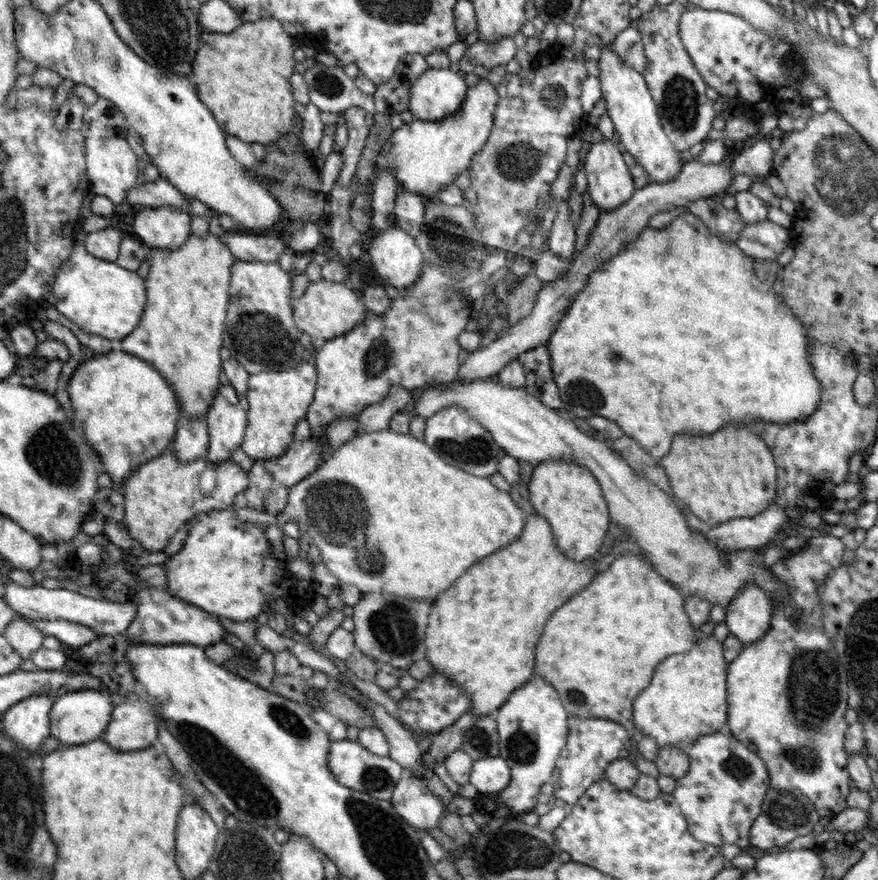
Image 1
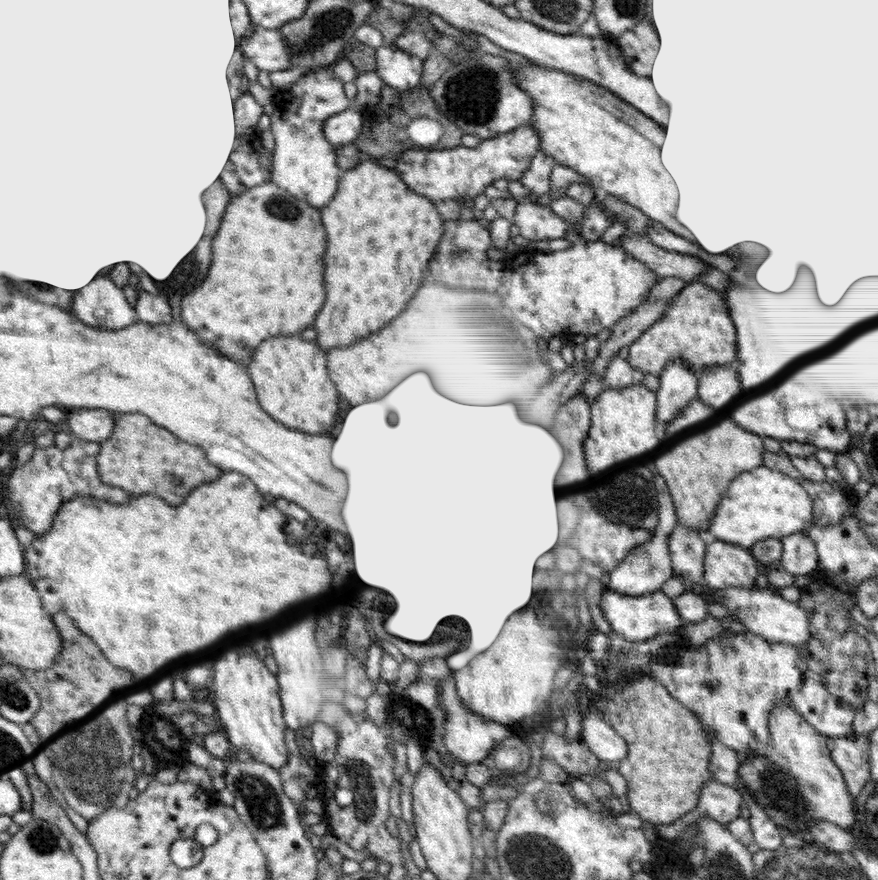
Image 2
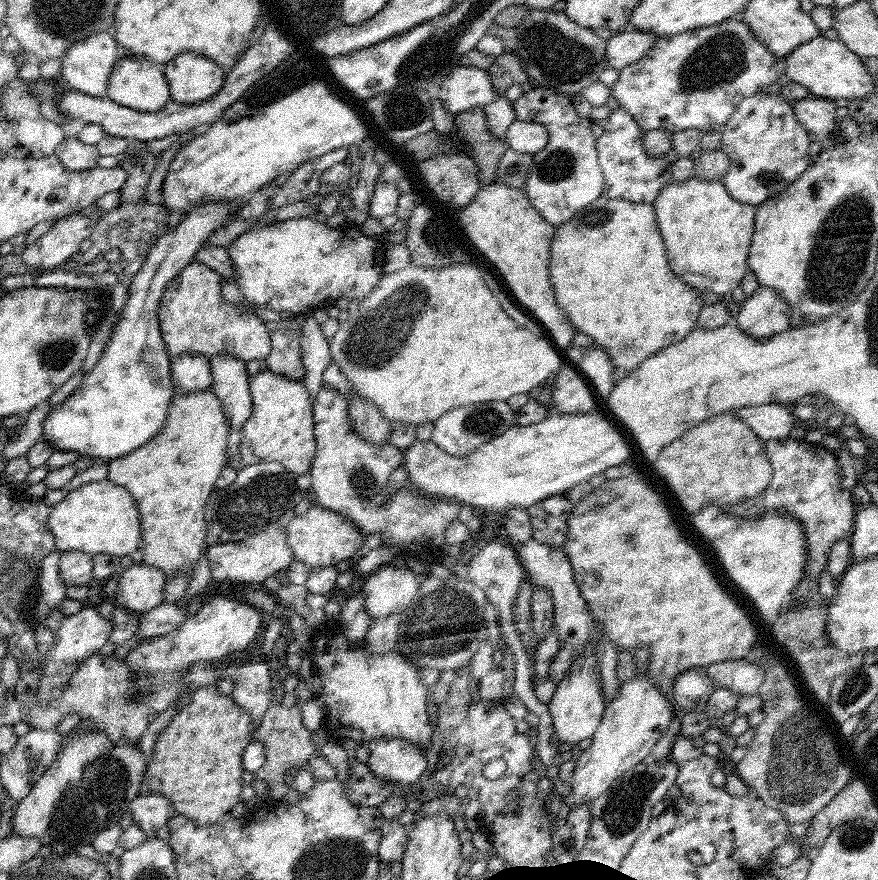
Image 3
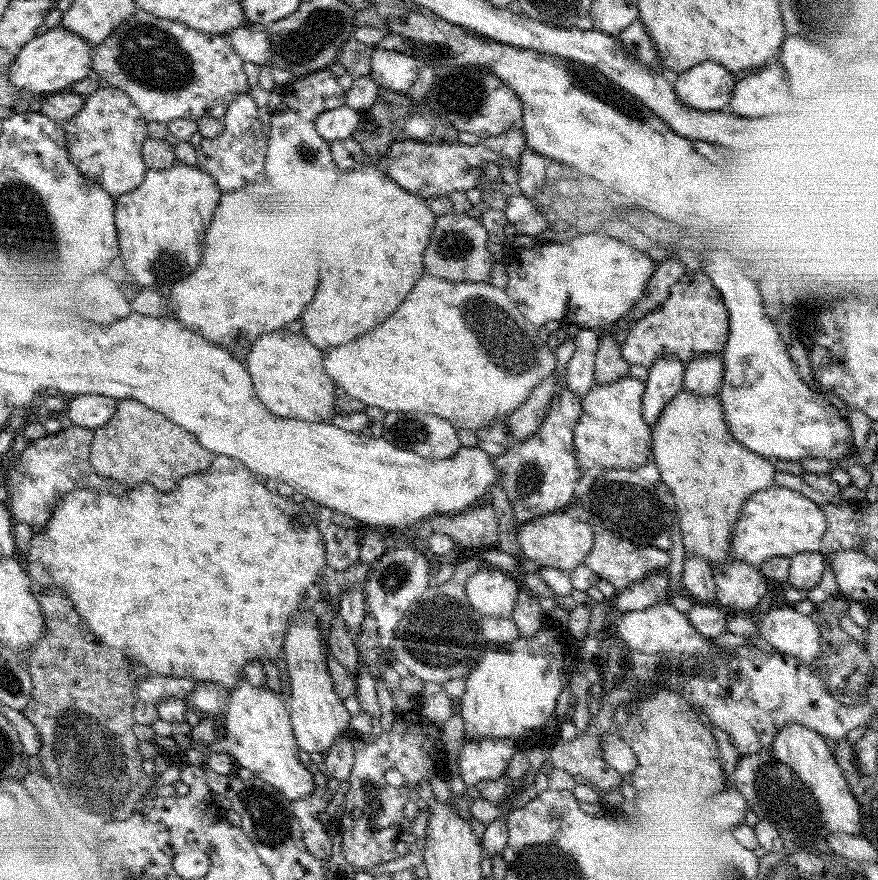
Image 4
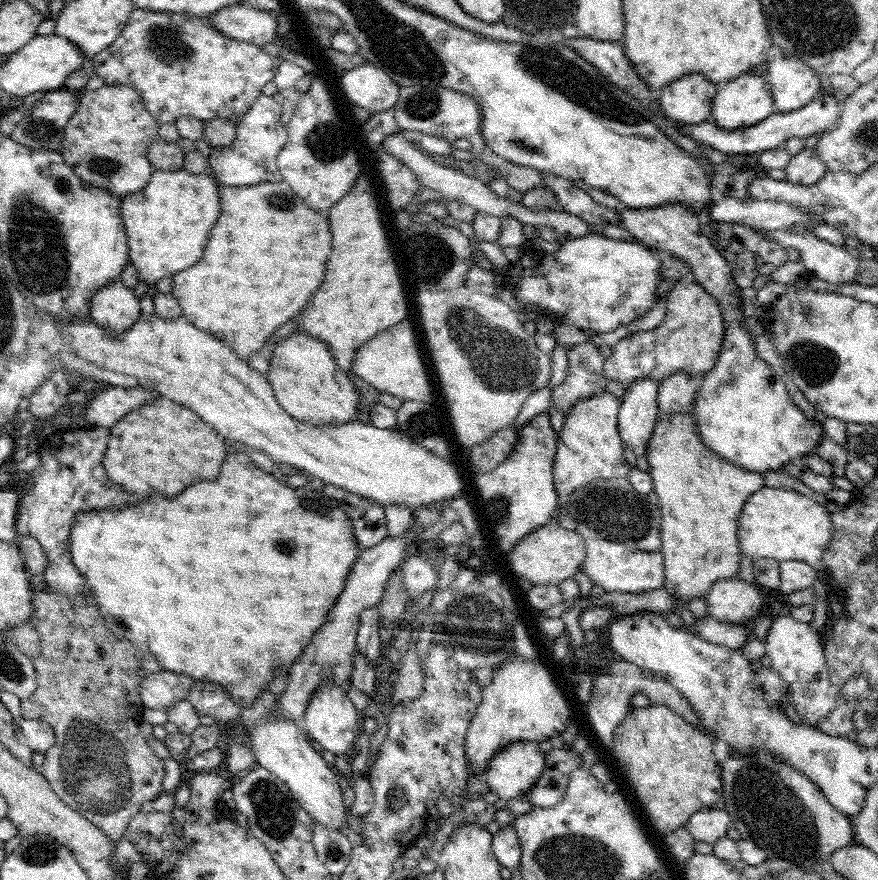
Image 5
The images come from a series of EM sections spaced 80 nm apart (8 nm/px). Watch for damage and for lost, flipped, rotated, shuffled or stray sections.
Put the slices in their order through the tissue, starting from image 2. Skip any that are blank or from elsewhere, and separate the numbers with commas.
2, 4, 3, 5, 1

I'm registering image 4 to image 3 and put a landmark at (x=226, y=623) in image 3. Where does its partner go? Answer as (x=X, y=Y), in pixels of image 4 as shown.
(x=656, y=627)

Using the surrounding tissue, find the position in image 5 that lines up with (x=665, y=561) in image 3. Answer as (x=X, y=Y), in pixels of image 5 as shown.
(x=245, y=573)

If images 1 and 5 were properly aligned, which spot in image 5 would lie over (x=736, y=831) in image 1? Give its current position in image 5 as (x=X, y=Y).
(x=85, y=105)

